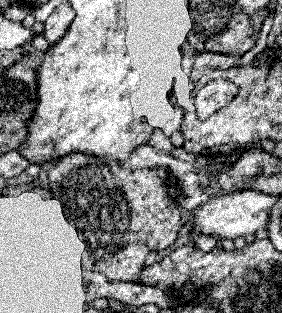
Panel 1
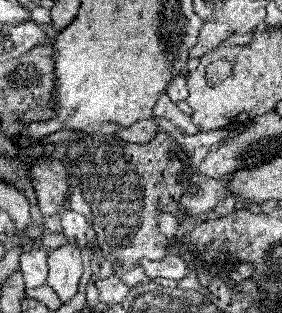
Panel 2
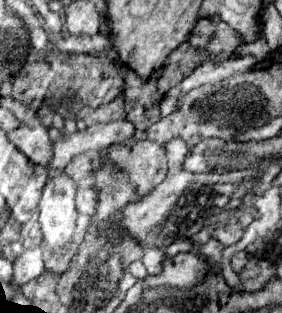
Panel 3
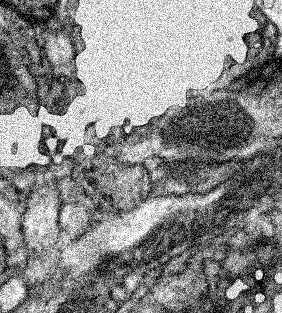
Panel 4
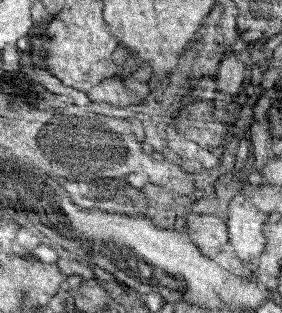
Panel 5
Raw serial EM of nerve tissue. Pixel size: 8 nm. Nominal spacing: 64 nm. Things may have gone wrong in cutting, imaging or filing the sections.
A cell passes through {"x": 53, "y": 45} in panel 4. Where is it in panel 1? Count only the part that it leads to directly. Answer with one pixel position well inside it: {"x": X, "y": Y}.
{"x": 58, "y": 25}

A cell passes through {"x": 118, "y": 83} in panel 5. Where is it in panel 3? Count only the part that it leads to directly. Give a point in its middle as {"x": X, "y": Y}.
{"x": 225, "y": 42}

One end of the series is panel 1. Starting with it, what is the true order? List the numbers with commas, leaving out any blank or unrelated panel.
1, 2, 3, 4, 5

